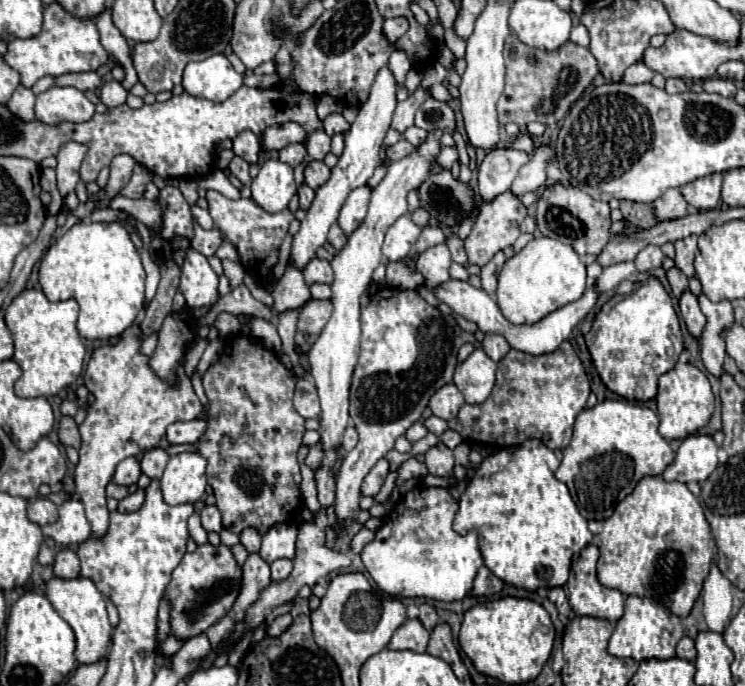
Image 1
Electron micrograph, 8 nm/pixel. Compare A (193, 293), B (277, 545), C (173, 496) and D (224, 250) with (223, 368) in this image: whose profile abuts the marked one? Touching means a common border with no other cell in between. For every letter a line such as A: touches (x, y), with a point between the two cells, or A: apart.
A: apart
B: touches (276, 524)
C: touches (206, 464)
D: apart

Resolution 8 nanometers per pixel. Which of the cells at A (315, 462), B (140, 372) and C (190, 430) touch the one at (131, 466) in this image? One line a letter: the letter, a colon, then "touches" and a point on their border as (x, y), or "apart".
A: apart
B: touches (120, 462)
C: apart

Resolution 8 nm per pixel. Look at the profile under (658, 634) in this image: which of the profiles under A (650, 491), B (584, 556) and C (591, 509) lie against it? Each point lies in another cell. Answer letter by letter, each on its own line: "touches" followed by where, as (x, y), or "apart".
A: touches (654, 600)
B: touches (623, 611)
C: apart

